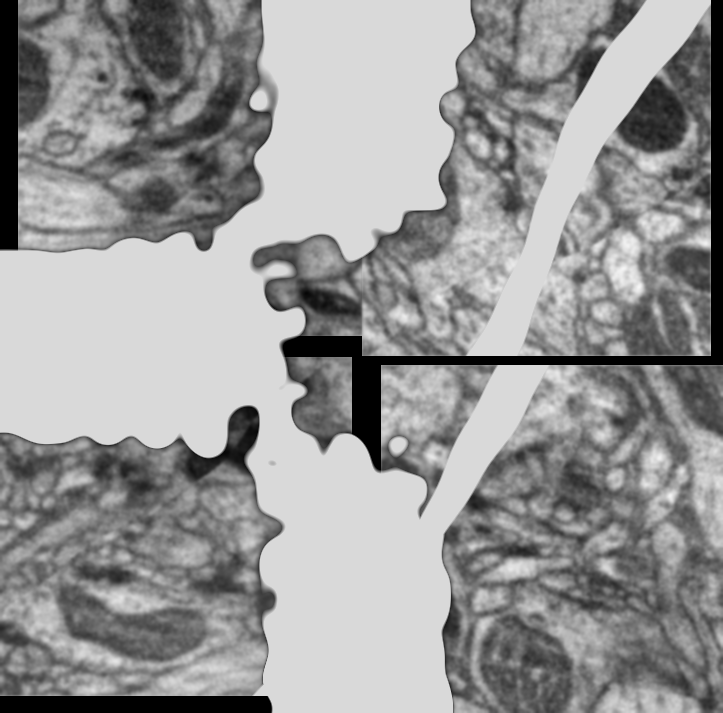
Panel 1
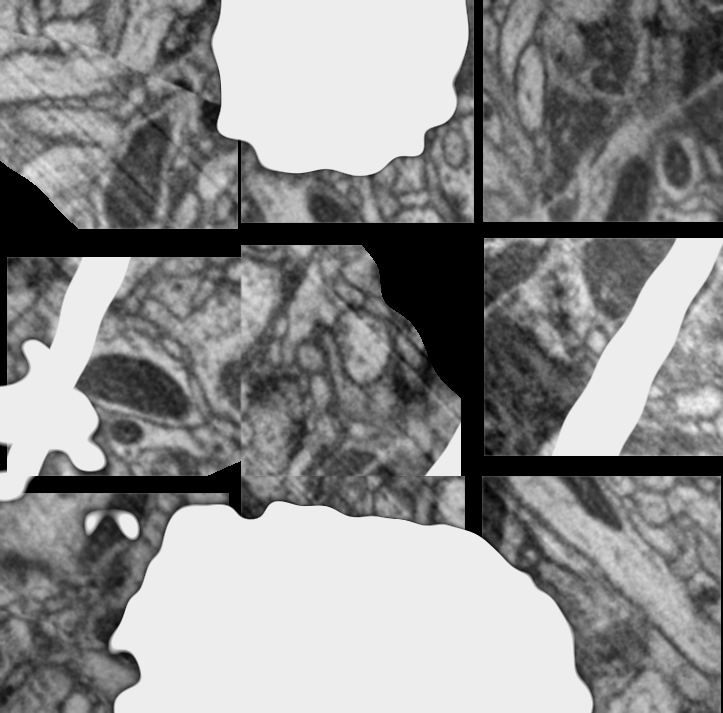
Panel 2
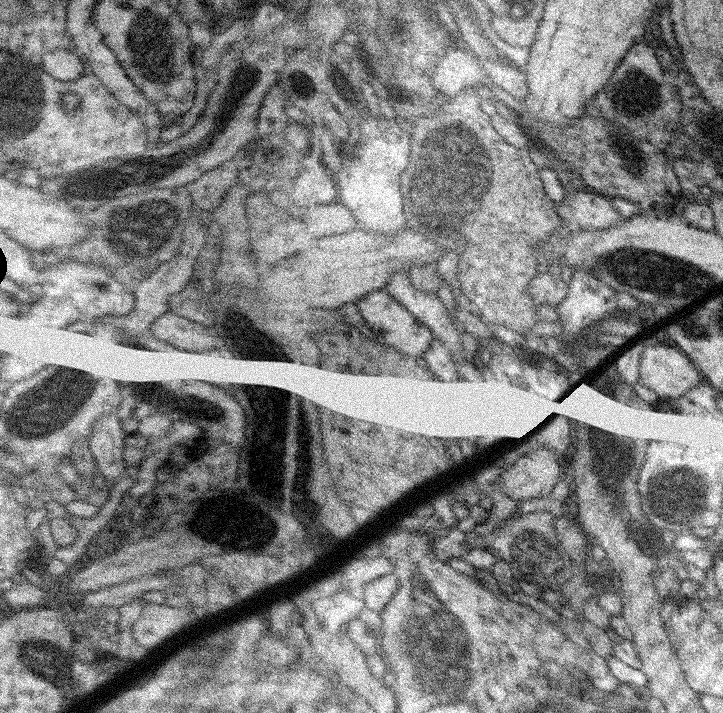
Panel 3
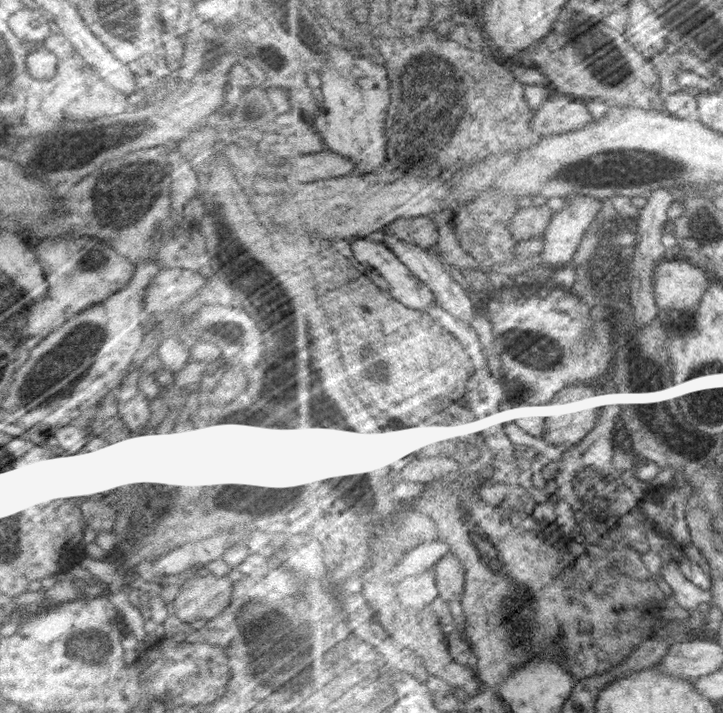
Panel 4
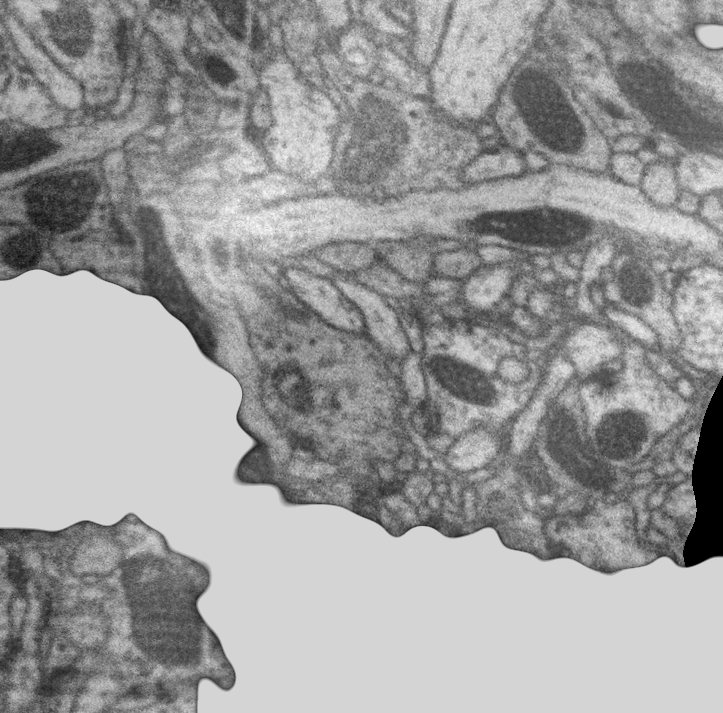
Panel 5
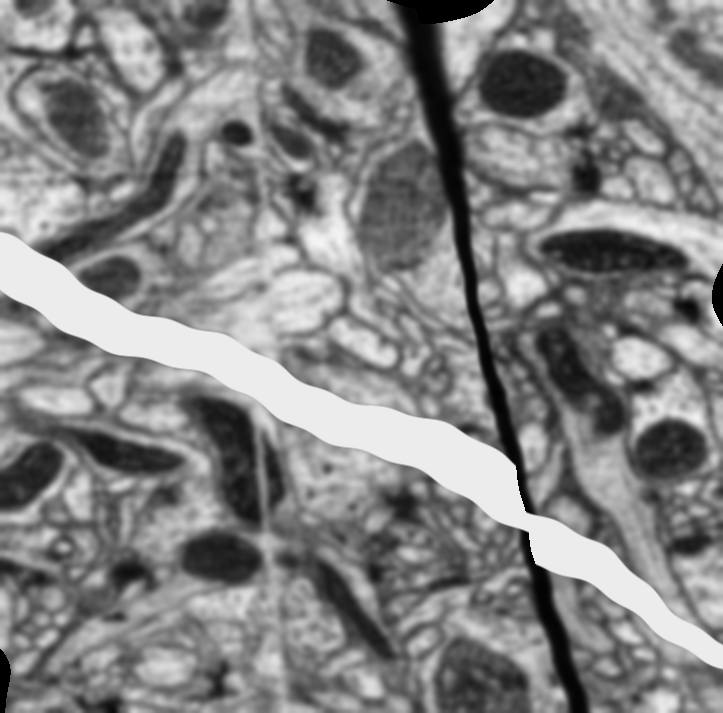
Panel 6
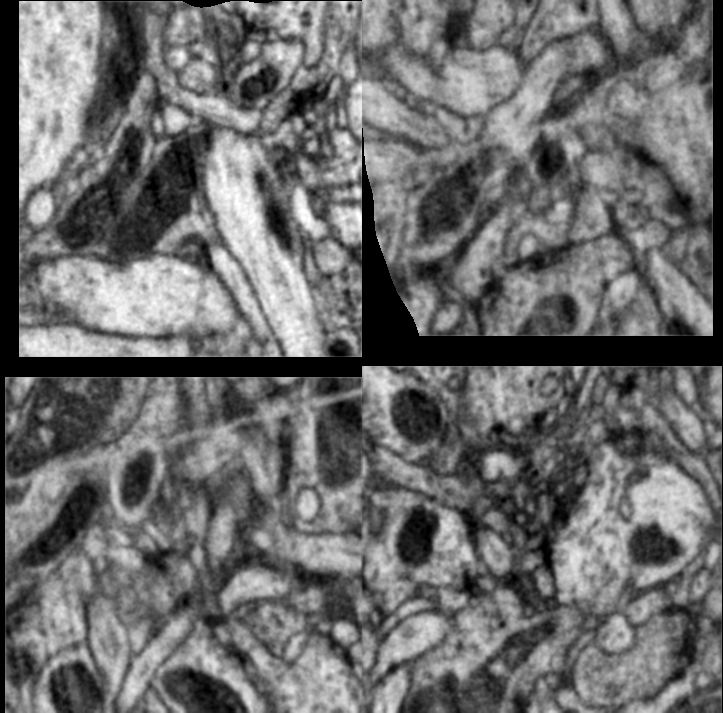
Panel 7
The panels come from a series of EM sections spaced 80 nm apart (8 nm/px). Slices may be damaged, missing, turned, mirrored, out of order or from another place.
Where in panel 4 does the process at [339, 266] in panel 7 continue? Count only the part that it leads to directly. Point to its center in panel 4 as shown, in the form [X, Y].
[529, 225]

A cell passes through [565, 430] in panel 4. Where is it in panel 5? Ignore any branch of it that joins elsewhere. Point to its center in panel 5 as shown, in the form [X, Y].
[474, 451]

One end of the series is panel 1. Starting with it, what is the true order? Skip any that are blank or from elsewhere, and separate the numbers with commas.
1, 6, 3, 4, 5, 2, 7

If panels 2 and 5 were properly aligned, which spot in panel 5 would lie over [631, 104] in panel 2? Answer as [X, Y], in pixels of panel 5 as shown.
[254, 374]

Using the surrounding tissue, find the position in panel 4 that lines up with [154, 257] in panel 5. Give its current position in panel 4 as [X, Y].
[220, 236]

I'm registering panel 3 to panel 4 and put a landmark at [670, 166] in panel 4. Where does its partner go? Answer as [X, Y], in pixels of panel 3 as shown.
[685, 279]

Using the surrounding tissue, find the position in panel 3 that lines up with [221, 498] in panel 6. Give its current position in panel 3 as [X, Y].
[246, 456]

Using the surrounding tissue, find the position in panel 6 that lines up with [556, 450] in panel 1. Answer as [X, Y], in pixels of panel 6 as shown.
[478, 429]

